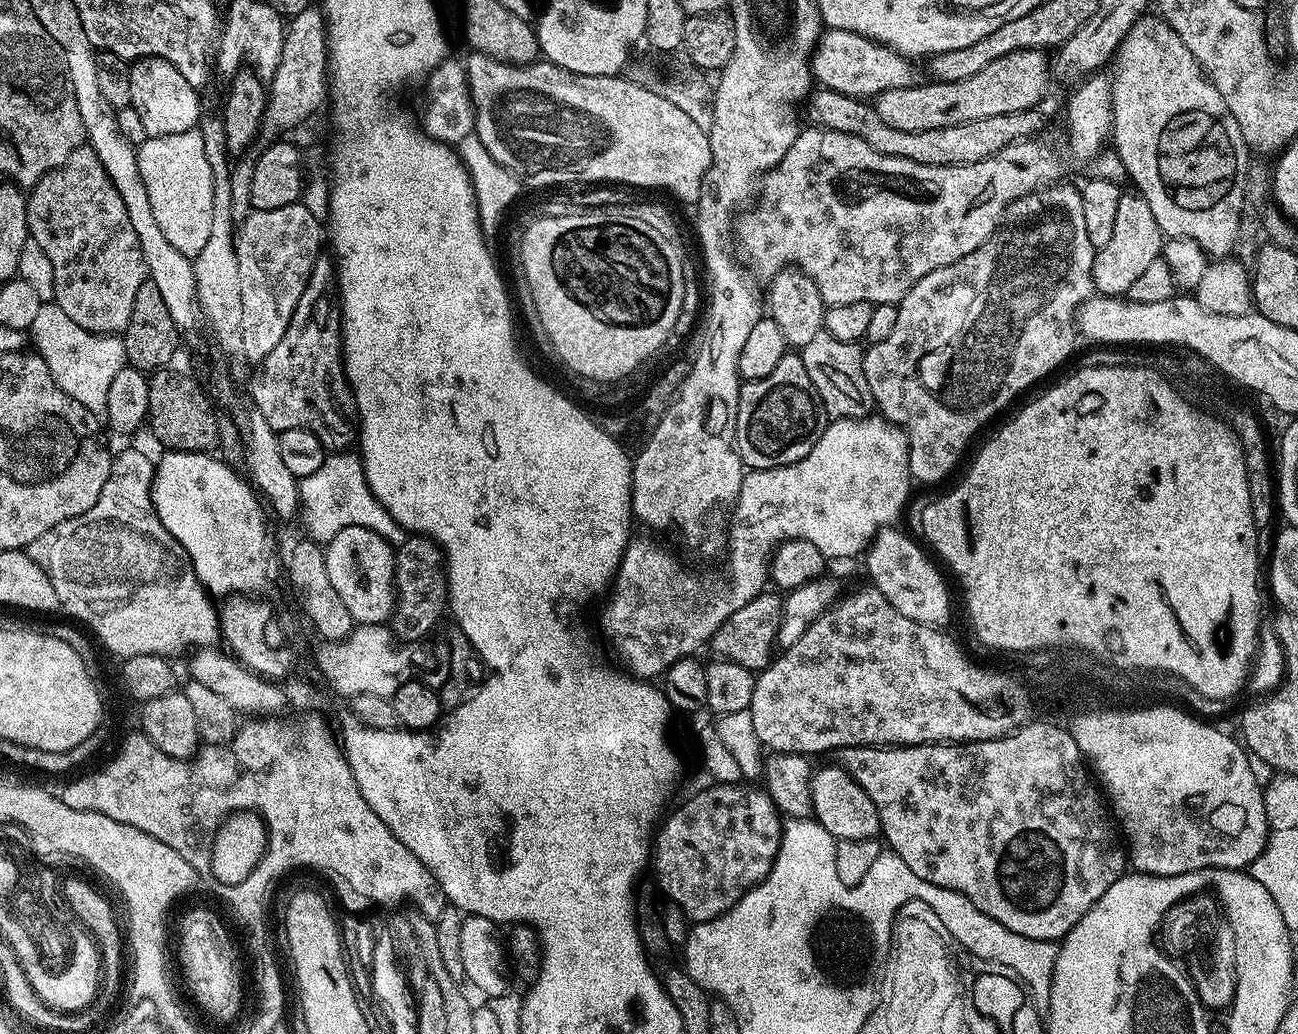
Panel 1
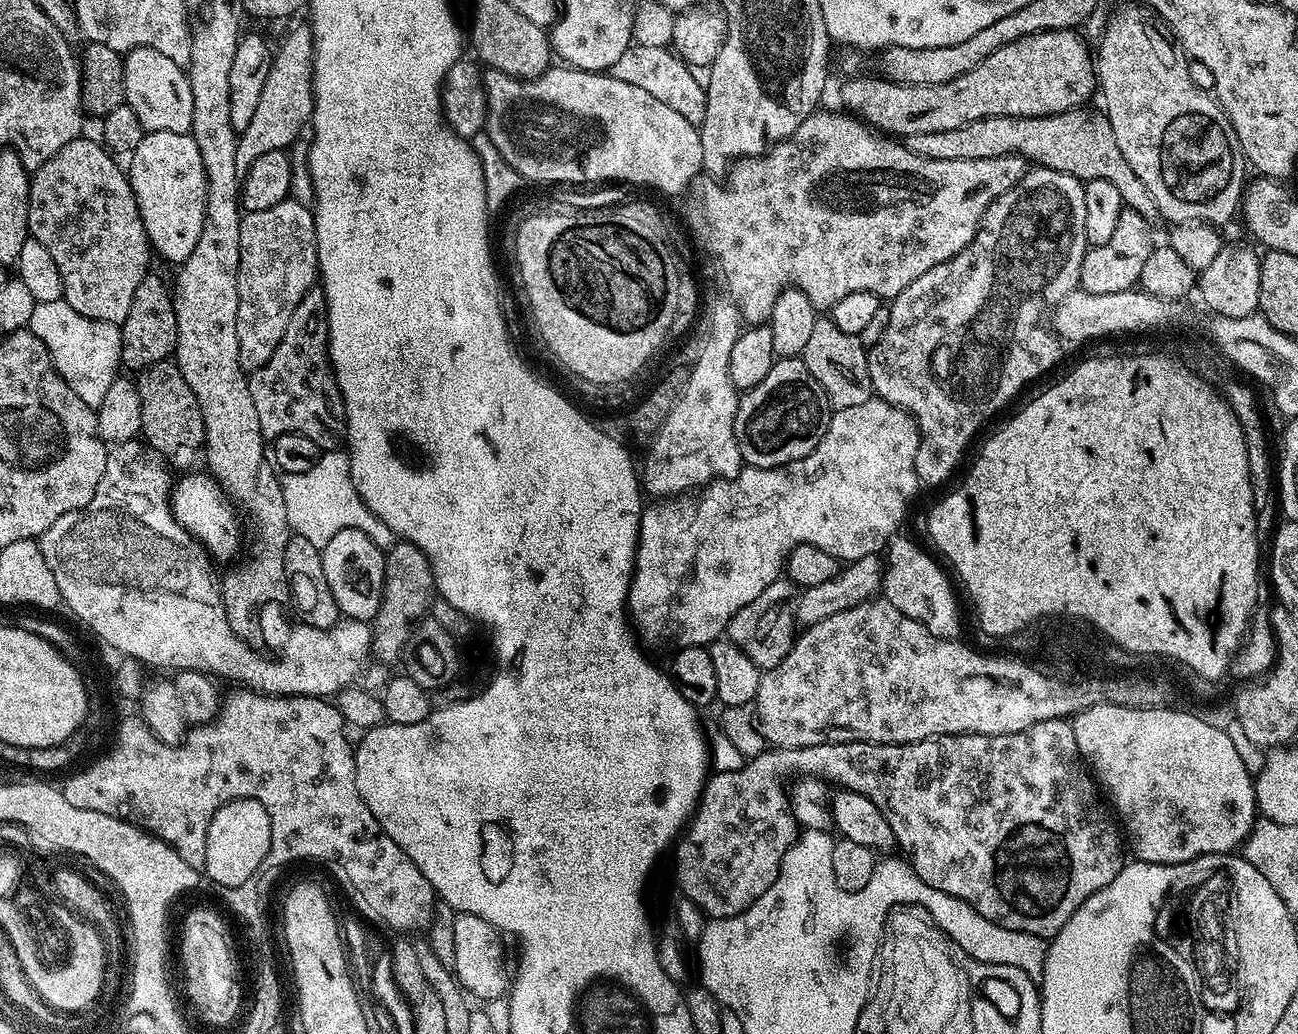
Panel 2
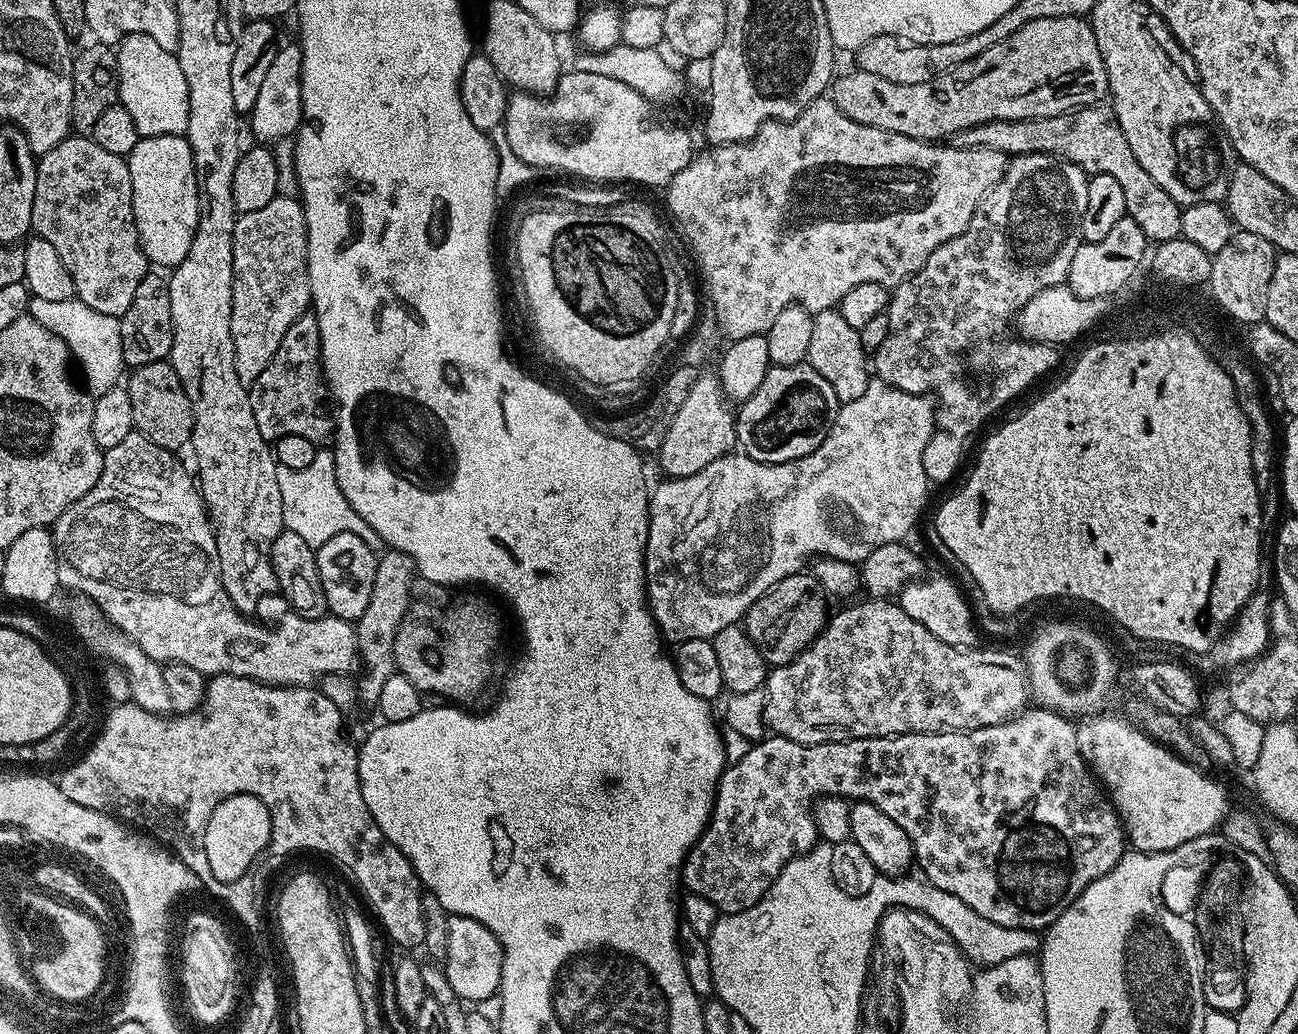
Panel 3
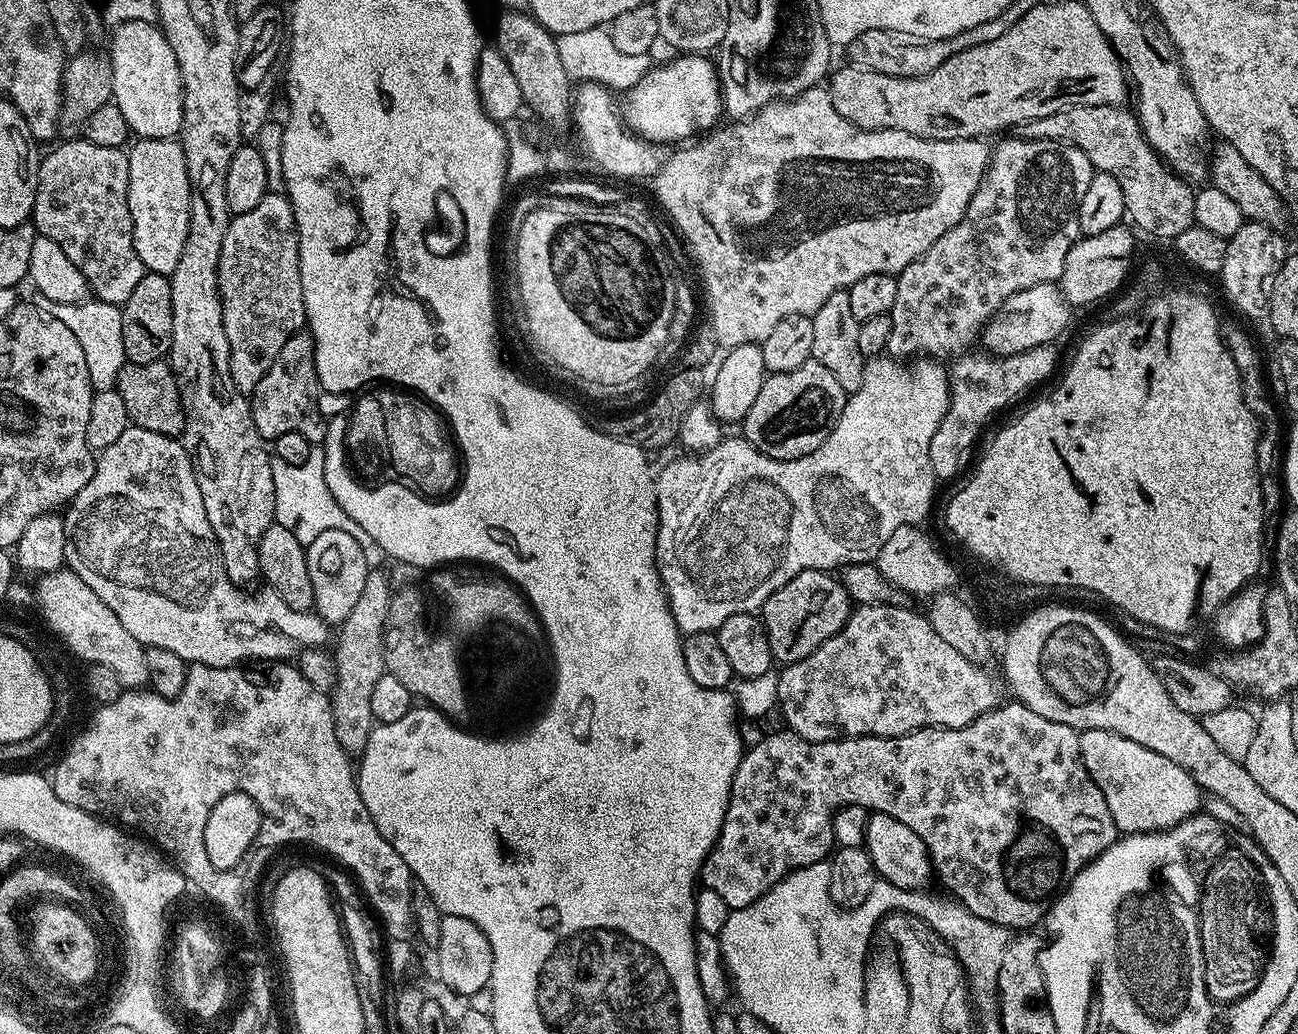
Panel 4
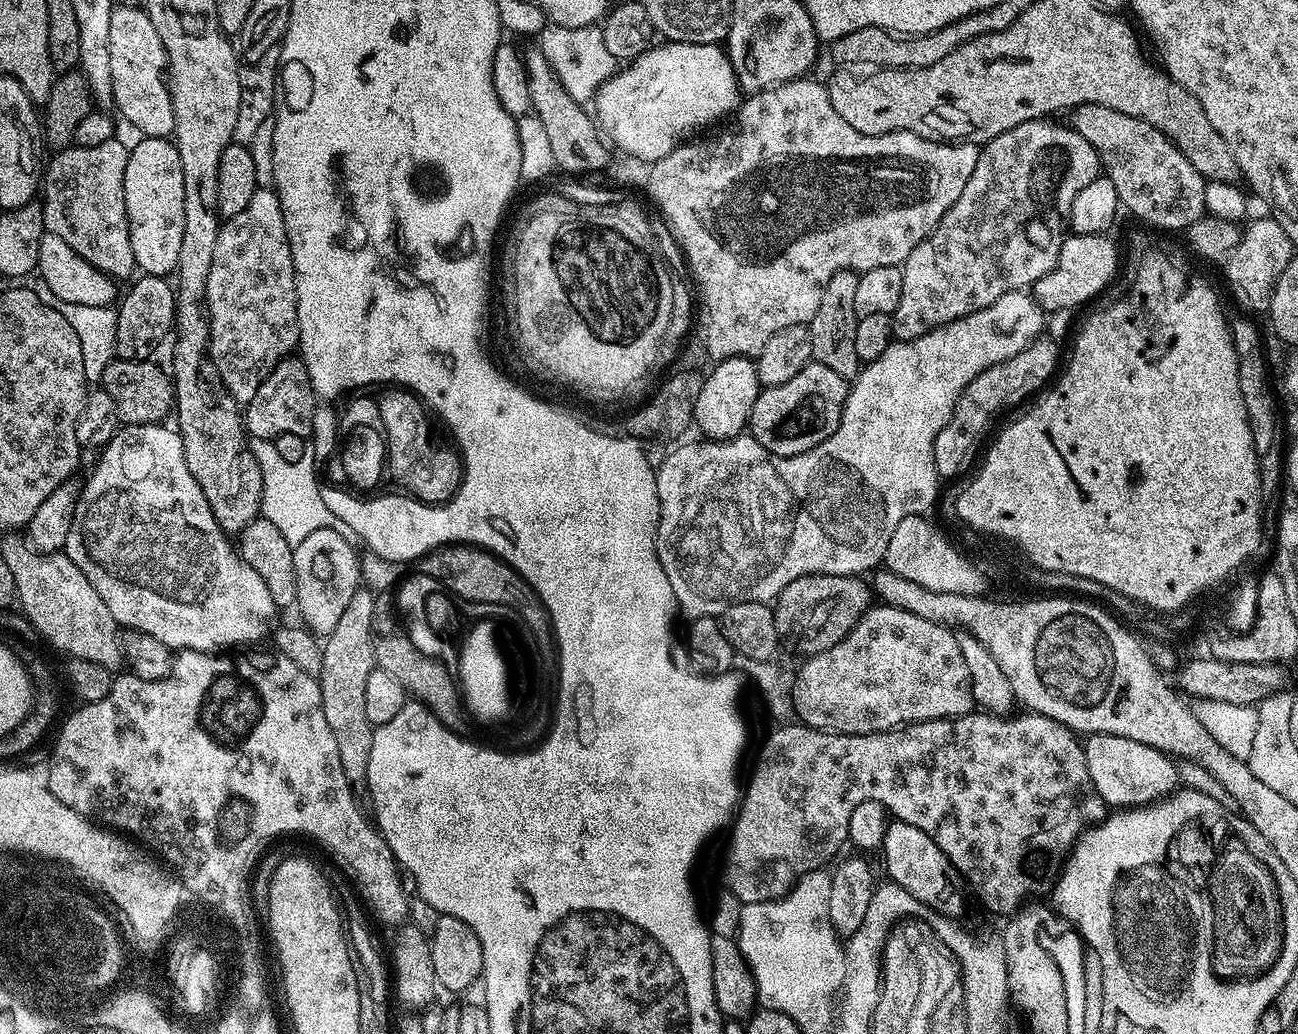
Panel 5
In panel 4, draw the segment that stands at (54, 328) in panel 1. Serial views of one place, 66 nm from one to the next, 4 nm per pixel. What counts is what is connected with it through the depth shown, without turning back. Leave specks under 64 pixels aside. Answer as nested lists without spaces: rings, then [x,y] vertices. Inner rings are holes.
[[[42,295],[35,297],[34,303],[45,316],[58,318],[58,322],[70,329],[74,338],[82,345],[82,354],[86,354],[86,370],[90,370],[90,382],[96,392],[115,388],[116,375],[124,369],[124,347],[122,346],[122,314],[115,304],[107,304],[95,298],[89,298],[82,304],[59,304],[50,302]]]

